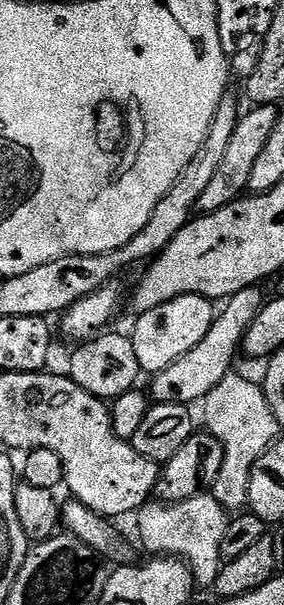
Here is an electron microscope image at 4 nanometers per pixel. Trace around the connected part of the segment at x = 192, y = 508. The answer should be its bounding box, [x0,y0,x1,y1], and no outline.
[136,494,230,589]

